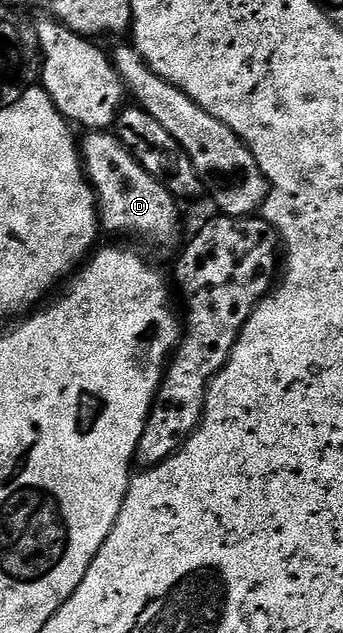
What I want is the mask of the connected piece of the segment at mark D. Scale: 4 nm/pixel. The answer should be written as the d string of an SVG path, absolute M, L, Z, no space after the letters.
M92 130L85 136L88 137L82 140L84 171L96 192L103 231L141 236L152 244L174 243L180 236L181 205L177 197L158 178L146 174L144 167L132 157L132 151L111 131Z

